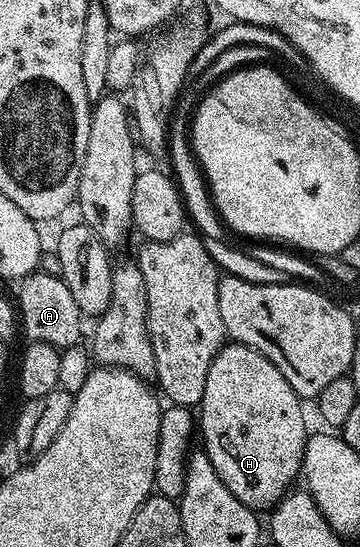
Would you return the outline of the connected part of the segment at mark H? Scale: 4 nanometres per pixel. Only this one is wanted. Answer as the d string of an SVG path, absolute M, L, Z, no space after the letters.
M230 341L221 347L215 360L211 360L199 407L199 438L205 441L203 453L211 460L211 468L219 472L219 480L227 484L231 496L255 512L272 511L290 493L292 482L298 481L302 473L307 429L301 406L302 399L297 397L291 384L287 384L287 376L255 348Z

